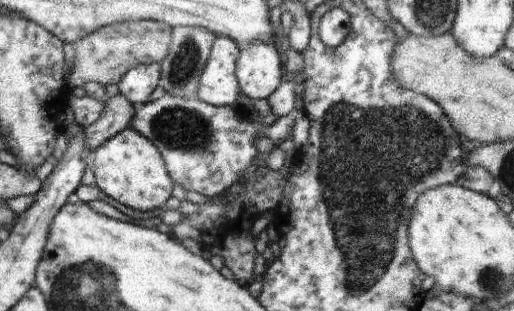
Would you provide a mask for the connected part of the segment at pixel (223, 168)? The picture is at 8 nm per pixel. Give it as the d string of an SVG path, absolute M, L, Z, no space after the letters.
M166 93L157 100L137 106L130 128L158 148L174 184L214 198L232 188L254 164L259 152L256 148L258 136L270 140L292 140L295 121L290 114L266 126L260 120L248 120L247 115L238 114L233 107L213 107L200 99L178 98Z

